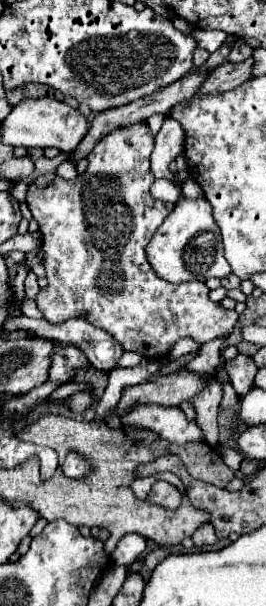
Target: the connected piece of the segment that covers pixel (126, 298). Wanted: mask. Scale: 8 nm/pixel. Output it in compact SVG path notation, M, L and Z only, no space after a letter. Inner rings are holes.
M135 123L135 125L127 125L127 127L119 127L115 131L111 131L109 135L105 135L103 139L99 139L99 143L95 145L95 149L91 149L91 153L87 155L87 171L79 177L75 177L73 181L65 181L61 177L55 177L55 181L45 187L45 189L39 189L35 187L33 183L29 185L29 197L27 197L27 205L29 205L29 211L33 213L33 219L39 223L39 233L41 233L41 249L45 253L45 271L47 271L47 281L49 285L45 289L39 291L39 295L35 297L35 303L39 307L39 311L43 313L43 319L47 319L49 323L63 323L67 319L73 319L73 317L83 317L85 321L89 321L91 325L95 325L97 329L103 329L107 331L121 347L123 351L135 351L139 353L141 357L145 359L159 359L163 355L167 355L171 351L171 347L183 339L183 337L191 337L195 339L199 345L205 345L207 341L213 341L217 337L229 337L233 333L233 327L237 323L237 313L233 309L225 309L221 307L219 303L213 303L209 299L209 289L203 281L191 281L191 283L179 283L179 285L171 285L159 277L155 277L155 271L151 269L149 261L147 261L147 255L145 255L145 247L149 243L149 239L153 237L153 233L157 231L157 227L163 223L163 219L173 211L173 205L167 203L167 201L159 201L159 199L153 199L151 197L151 185L155 181L155 175L151 173L151 167L149 167L149 155L153 151L153 135L149 131L149 125L147 123Z

